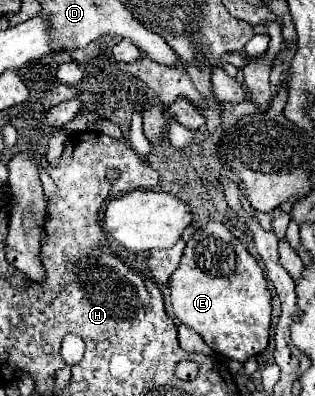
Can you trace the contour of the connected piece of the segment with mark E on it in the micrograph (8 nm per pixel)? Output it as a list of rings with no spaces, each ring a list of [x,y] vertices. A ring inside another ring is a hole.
[[[212,221],[192,233],[168,287],[178,321],[200,333],[216,353],[244,363],[268,347],[272,319],[268,283],[256,259],[226,225]]]

